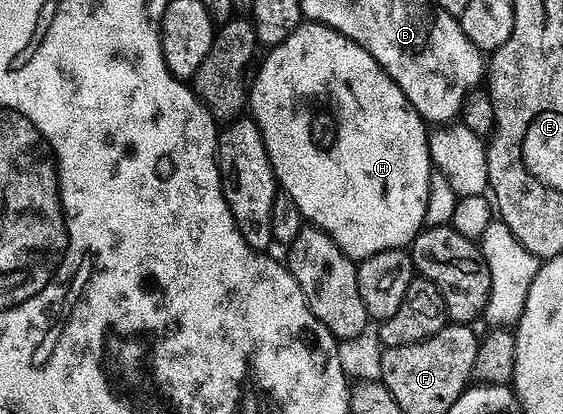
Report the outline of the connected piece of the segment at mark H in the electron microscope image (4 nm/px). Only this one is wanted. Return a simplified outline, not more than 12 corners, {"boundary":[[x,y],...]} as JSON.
{"boundary":[[302,23],[250,81],[279,188],[348,257],[425,228],[430,133]]}

